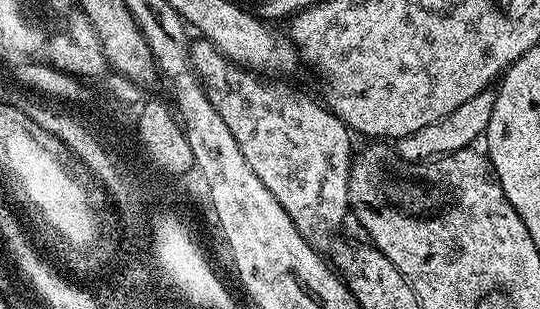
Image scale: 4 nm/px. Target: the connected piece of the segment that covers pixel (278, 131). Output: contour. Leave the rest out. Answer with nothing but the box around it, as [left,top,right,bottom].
[189,39,354,247]

